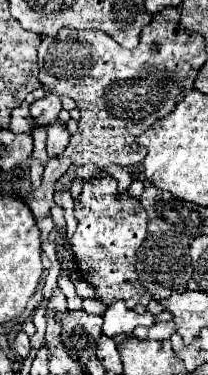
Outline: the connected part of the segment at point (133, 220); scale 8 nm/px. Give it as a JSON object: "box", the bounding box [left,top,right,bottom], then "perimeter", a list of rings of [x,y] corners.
{"box":[71,173,151,309],"perimeter":[[[103,173],[83,183],[81,195],[75,201],[75,219],[77,231],[73,233],[71,247],[81,279],[95,287],[97,297],[105,305],[111,305],[119,299],[125,301],[129,309],[135,305],[147,305],[151,295],[137,283],[135,271],[137,247],[147,237],[147,213],[139,199],[131,197],[127,191],[121,193],[117,189],[117,181]]]}

